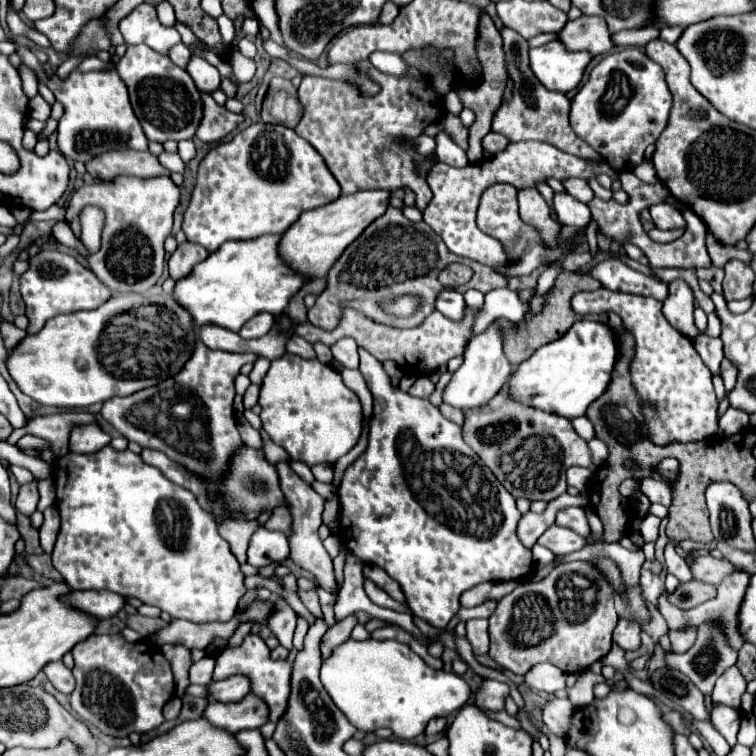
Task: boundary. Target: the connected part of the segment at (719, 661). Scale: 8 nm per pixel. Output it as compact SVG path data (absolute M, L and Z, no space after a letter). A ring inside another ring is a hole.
M701 625L693 647L681 655L667 653L665 665L687 675L703 695L711 695L717 677L729 667L727 659L737 659L737 651L727 647L719 627Z

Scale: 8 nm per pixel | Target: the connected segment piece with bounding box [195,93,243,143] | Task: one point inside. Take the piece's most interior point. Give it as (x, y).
(217, 121)

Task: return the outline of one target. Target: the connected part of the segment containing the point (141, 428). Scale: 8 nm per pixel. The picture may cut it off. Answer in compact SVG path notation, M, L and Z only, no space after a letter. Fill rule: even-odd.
M197 339L195 351L179 375L129 397L111 397L101 409L103 419L107 419L123 437L139 443L141 447L163 451L167 457L187 467L187 471L207 483L207 501L219 523L237 519L227 511L233 501L219 489L219 483L227 475L233 457L243 447L233 413L235 377L245 363L255 359L257 355L253 353L213 351Z

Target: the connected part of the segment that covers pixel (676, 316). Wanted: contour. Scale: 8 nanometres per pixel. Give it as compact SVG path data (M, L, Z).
M677 281L677 287L669 287L669 295L663 301L663 315L680 333L694 339L698 336L698 329L693 312L694 296L689 285L685 285L685 281Z

